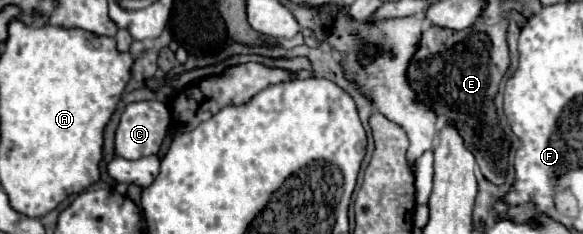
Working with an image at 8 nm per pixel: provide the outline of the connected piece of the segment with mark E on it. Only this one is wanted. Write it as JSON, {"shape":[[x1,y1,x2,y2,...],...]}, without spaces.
{"shape":[[506,20,478,22,466,30,446,30,426,26,418,42,418,50,408,64,408,84,416,94,416,102,424,102,436,116,444,116,460,132,464,146,474,154,482,176,502,186,510,170,510,136,498,126,494,98,502,76,510,68,506,44]]}

